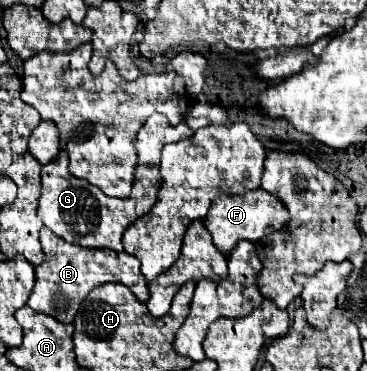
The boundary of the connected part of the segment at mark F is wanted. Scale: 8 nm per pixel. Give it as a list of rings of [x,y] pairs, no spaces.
[[[252,189],[252,191],[244,191],[242,195],[214,197],[204,223],[214,239],[214,245],[222,253],[230,253],[240,239],[248,239],[256,243],[258,239],[266,237],[268,233],[286,229],[286,219],[290,219],[290,213],[276,195],[270,195],[268,191],[262,191],[262,189]]]

